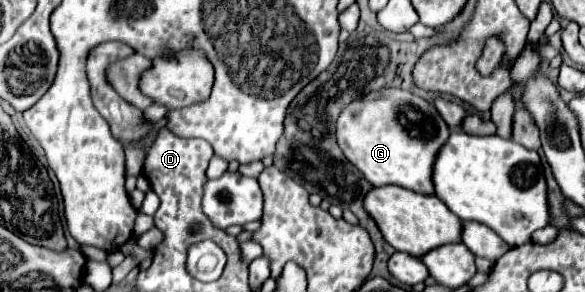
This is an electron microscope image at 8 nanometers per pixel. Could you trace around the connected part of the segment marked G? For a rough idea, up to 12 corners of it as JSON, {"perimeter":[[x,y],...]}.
{"perimeter":[[393,87],[353,99],[337,145],[373,187],[433,193],[447,123]]}

